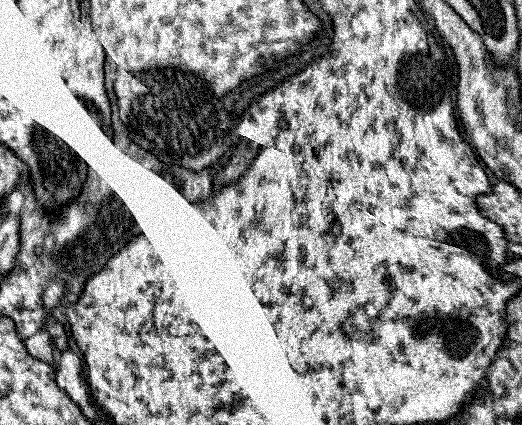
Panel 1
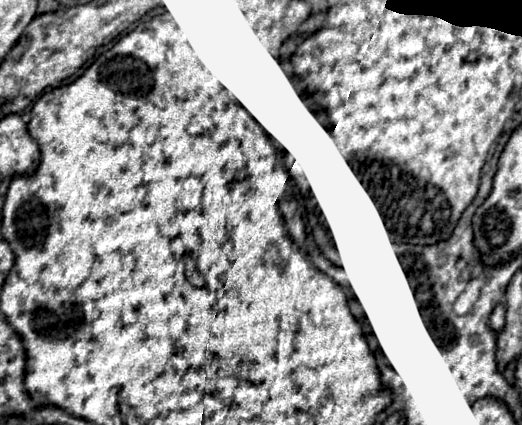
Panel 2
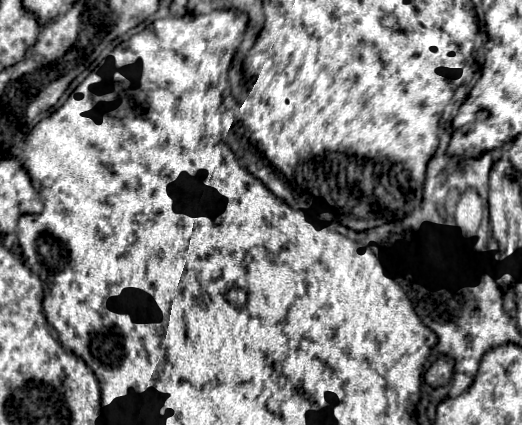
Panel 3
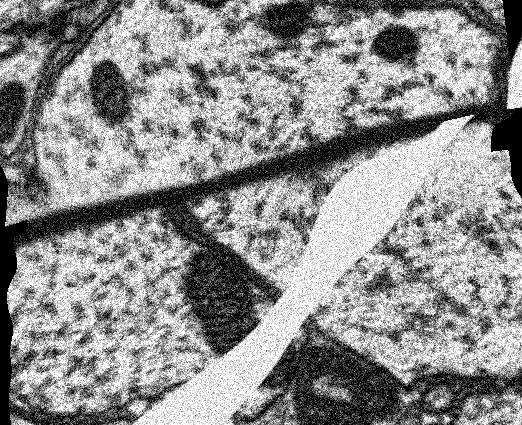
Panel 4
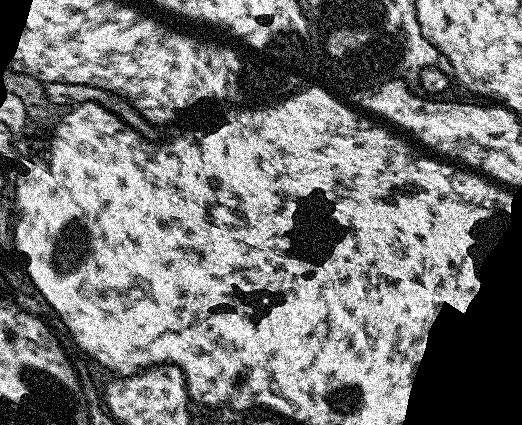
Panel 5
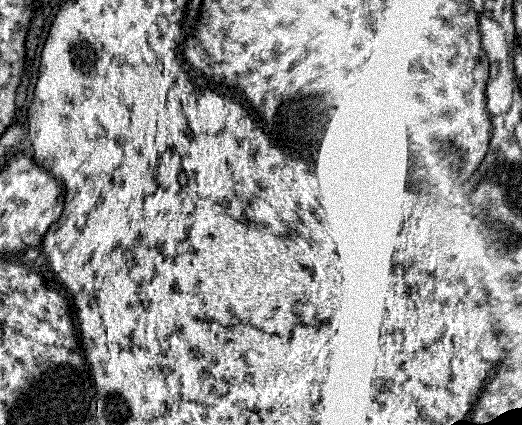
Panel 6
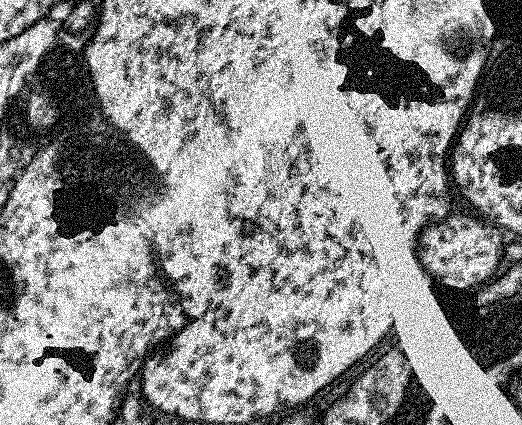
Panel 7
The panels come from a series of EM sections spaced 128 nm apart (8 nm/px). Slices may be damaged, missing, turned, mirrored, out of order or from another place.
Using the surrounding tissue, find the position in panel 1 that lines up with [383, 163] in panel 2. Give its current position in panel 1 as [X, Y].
[166, 76]

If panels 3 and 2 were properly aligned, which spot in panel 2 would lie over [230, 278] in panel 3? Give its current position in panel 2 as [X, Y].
[221, 269]

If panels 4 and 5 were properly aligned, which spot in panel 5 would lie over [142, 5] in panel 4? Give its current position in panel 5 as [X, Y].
[97, 349]

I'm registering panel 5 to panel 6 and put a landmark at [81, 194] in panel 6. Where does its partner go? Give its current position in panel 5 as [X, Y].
[182, 336]

